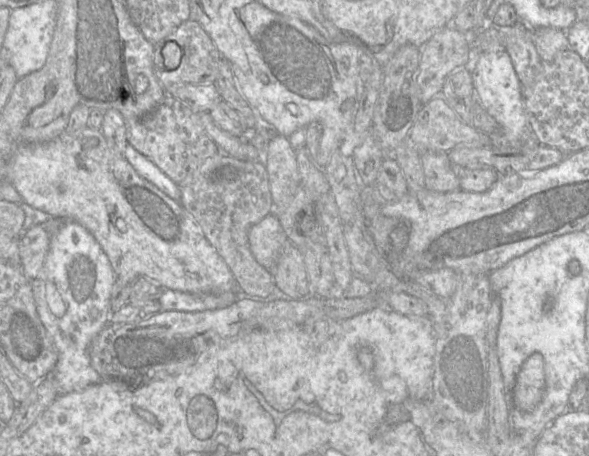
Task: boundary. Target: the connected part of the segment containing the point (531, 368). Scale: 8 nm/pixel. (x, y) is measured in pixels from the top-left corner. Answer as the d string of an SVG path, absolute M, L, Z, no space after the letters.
M532 354L522 365L510 394L513 408L522 412L533 411L542 401L546 386L544 358Z

